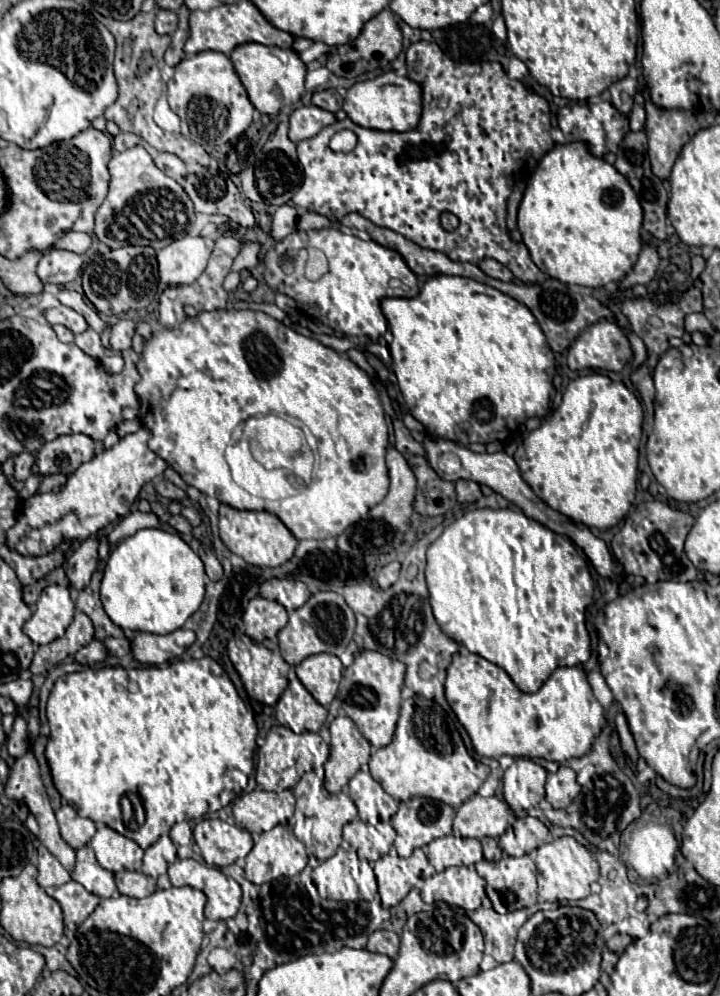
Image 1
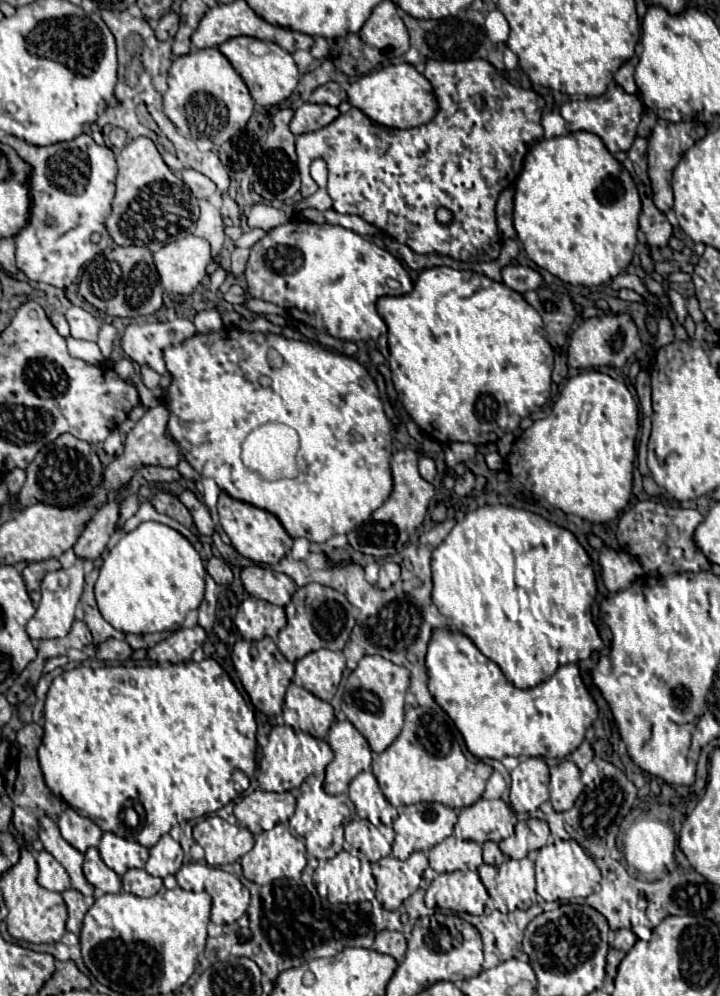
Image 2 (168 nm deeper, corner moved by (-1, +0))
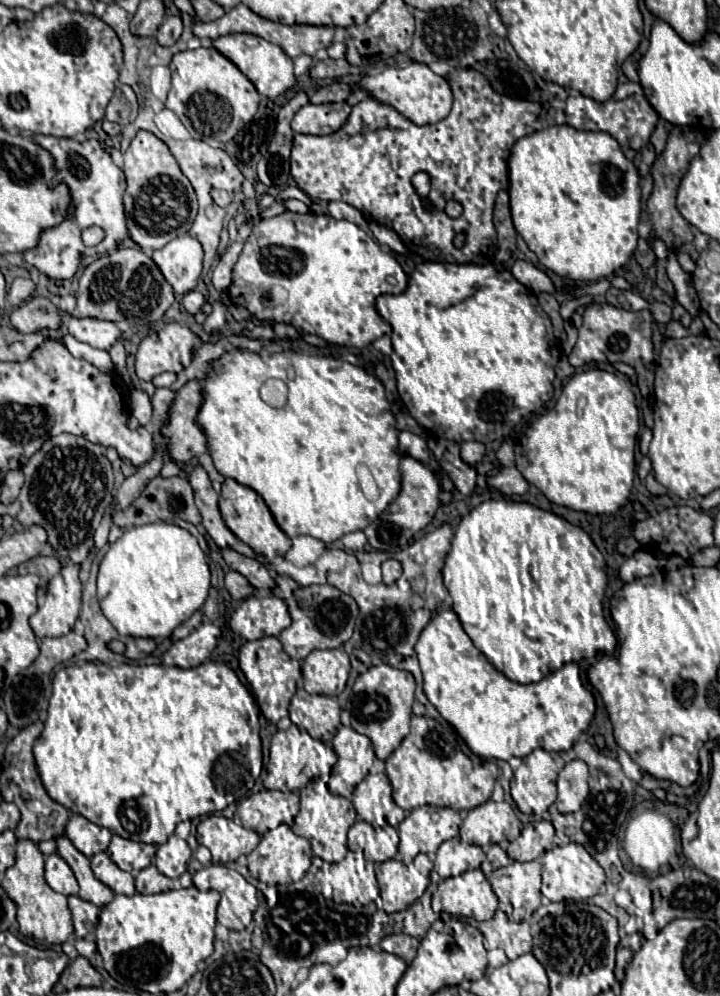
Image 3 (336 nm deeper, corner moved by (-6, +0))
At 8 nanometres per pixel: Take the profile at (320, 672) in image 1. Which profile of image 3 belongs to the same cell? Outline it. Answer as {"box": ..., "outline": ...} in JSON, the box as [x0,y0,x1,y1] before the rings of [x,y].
{"box":[301,649,349,697],"outline":[[[343,649],[313,651],[301,661],[303,689],[311,695],[337,697],[349,677],[349,655]]]}

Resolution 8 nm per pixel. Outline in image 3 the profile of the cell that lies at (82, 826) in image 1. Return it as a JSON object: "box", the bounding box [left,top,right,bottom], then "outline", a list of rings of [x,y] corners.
{"box":[65,815,113,857],"outline":[[[71,815],[65,835],[85,857],[91,857],[91,855],[107,849],[113,833],[109,829],[105,829],[103,843],[101,843],[101,827],[99,825],[87,821],[83,815]]]}

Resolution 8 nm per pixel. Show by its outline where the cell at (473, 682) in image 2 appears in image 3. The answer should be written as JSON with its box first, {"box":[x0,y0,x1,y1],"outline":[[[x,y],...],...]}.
{"box":[415,607,595,761],"outline":[[[439,607],[433,613],[431,621],[421,631],[415,643],[415,653],[419,657],[419,665],[423,671],[423,691],[427,699],[441,713],[441,717],[455,727],[455,731],[463,737],[467,747],[477,757],[509,761],[511,757],[525,757],[537,747],[545,751],[567,751],[593,719],[595,699],[583,687],[576,662],[565,663],[559,671],[543,677],[539,683],[515,683],[507,679],[503,673],[499,673],[487,661],[487,657],[471,643],[469,635],[461,627],[457,613],[451,607]]]}

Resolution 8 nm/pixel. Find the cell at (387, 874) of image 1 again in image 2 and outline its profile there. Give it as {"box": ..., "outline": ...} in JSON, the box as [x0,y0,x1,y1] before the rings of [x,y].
{"box":[372,857,418,909],"outline":[[[382,857],[372,865],[372,873],[376,879],[376,899],[384,909],[398,909],[418,889],[404,873],[404,863],[396,857]]]}

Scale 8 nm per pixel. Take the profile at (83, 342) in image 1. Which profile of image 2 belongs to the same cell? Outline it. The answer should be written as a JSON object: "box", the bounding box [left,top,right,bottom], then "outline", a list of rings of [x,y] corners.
{"box":[68,339,104,367],"outline":[[[68,339],[68,351],[70,351],[70,355],[72,357],[78,357],[78,359],[82,359],[82,361],[86,361],[86,363],[92,363],[92,365],[96,365],[96,367],[100,367],[100,365],[104,365],[104,355],[100,353],[100,347],[96,345],[96,343],[92,343],[92,341],[80,341],[80,339]]]}

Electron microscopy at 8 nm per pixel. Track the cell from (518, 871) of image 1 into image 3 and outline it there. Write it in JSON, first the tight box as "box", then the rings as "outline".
{"box":[489,861,541,921],"outline":[[[513,861],[507,867],[501,867],[489,875],[489,883],[495,895],[503,895],[503,911],[509,919],[517,917],[519,921],[527,919],[541,905],[541,863]]]}

